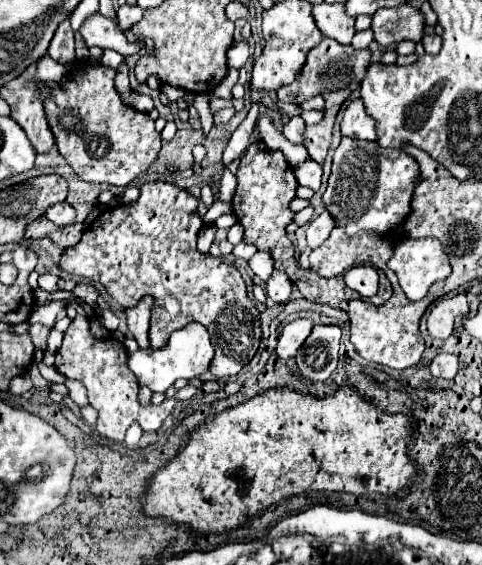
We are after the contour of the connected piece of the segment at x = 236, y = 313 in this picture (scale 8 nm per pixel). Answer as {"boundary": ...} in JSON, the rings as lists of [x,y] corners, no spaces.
{"boundary":[[[147,182],[141,186],[141,196],[135,204],[105,208],[103,214],[83,232],[79,244],[63,250],[59,268],[77,276],[77,280],[103,284],[111,298],[123,308],[135,306],[137,300],[141,300],[141,296],[153,296],[155,306],[151,312],[149,330],[149,342],[153,348],[163,346],[169,340],[169,334],[173,334],[181,326],[187,326],[189,322],[203,324],[209,330],[215,348],[215,358],[209,370],[219,378],[231,378],[241,372],[241,368],[253,358],[253,354],[259,348],[259,312],[247,296],[247,288],[239,270],[211,254],[201,254],[197,250],[197,232],[203,226],[203,220],[197,214],[197,206],[199,200],[175,184]]]}

